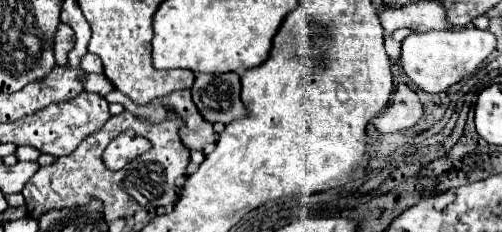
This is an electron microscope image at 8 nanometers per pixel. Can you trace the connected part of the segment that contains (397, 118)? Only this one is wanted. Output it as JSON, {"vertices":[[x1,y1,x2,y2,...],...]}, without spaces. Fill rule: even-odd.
{"vertices":[[397,89,397,99,373,121,377,131,381,133,395,133,401,129,413,127,419,117,423,115,423,107,419,95,413,89]]}

